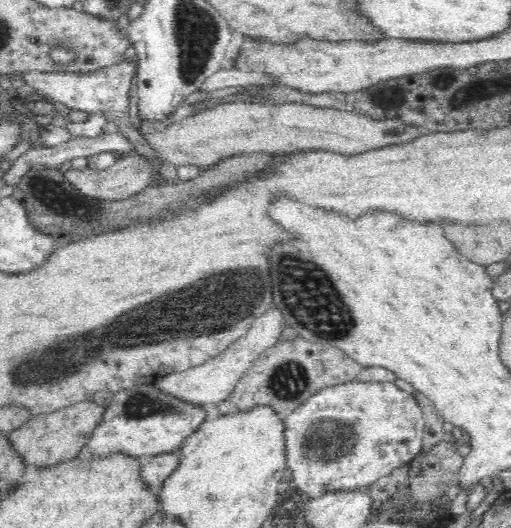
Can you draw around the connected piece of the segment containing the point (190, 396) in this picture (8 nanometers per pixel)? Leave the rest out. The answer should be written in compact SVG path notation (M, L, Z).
M269 309L265 315L255 319L255 323L251 323L251 327L243 337L233 342L219 355L209 359L207 363L203 363L199 367L191 367L191 369L181 371L181 373L171 373L171 375L163 376L163 379L159 379L155 384L162 388L162 391L170 392L171 395L185 399L189 403L219 404L221 401L228 399L233 393L237 382L251 369L254 361L263 351L279 343L284 328L285 319L283 319L281 311L279 309Z

